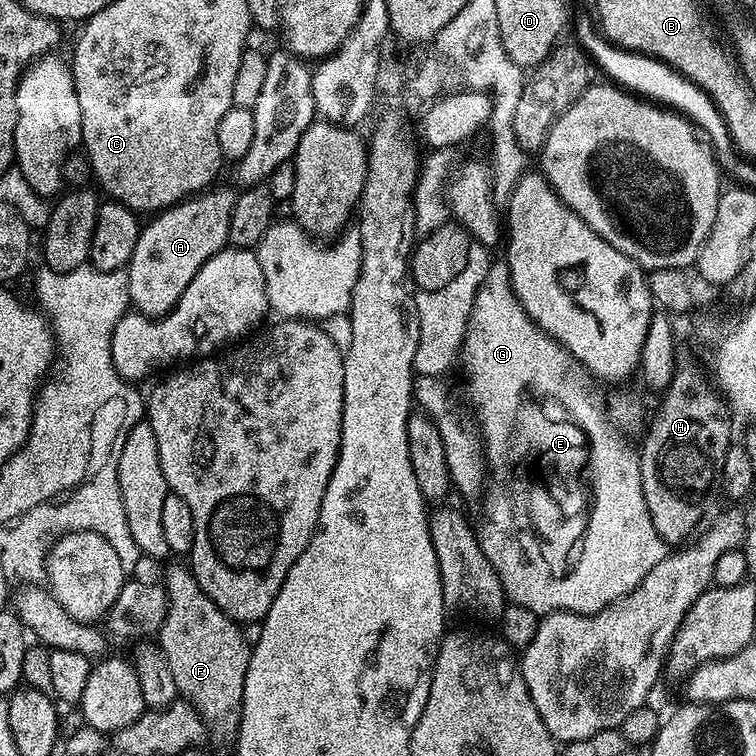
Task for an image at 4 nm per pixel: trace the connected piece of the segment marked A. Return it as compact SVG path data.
M208 200L205 204L196 204L185 212L176 212L165 220L157 222L153 228L148 228L139 233L134 246L134 254L129 258L126 265L128 273L128 298L127 303L148 324L163 325L171 316L172 309L176 307L176 300L194 282L194 274L202 270L202 262L214 254L214 250L222 250L232 240L230 230L231 203L223 204L220 200Z

